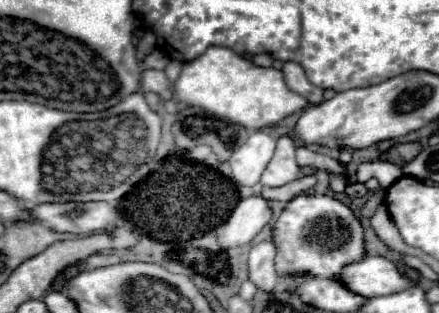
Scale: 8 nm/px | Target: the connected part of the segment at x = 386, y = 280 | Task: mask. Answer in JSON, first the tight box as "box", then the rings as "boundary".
{"box":[335,255,413,297],"boundary":[[[369,255],[345,265],[341,273],[335,277],[335,281],[363,297],[397,293],[399,289],[407,289],[407,285],[413,285],[407,277],[403,277],[397,271],[393,261]]]}

